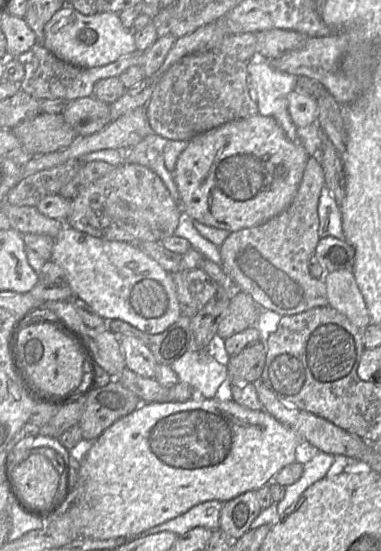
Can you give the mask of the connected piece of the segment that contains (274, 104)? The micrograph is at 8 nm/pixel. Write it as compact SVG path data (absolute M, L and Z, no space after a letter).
M255 57L247 62L248 84L258 114L275 118L286 136L297 140L297 127L288 111L288 95L296 87L298 76L274 68L270 59Z

